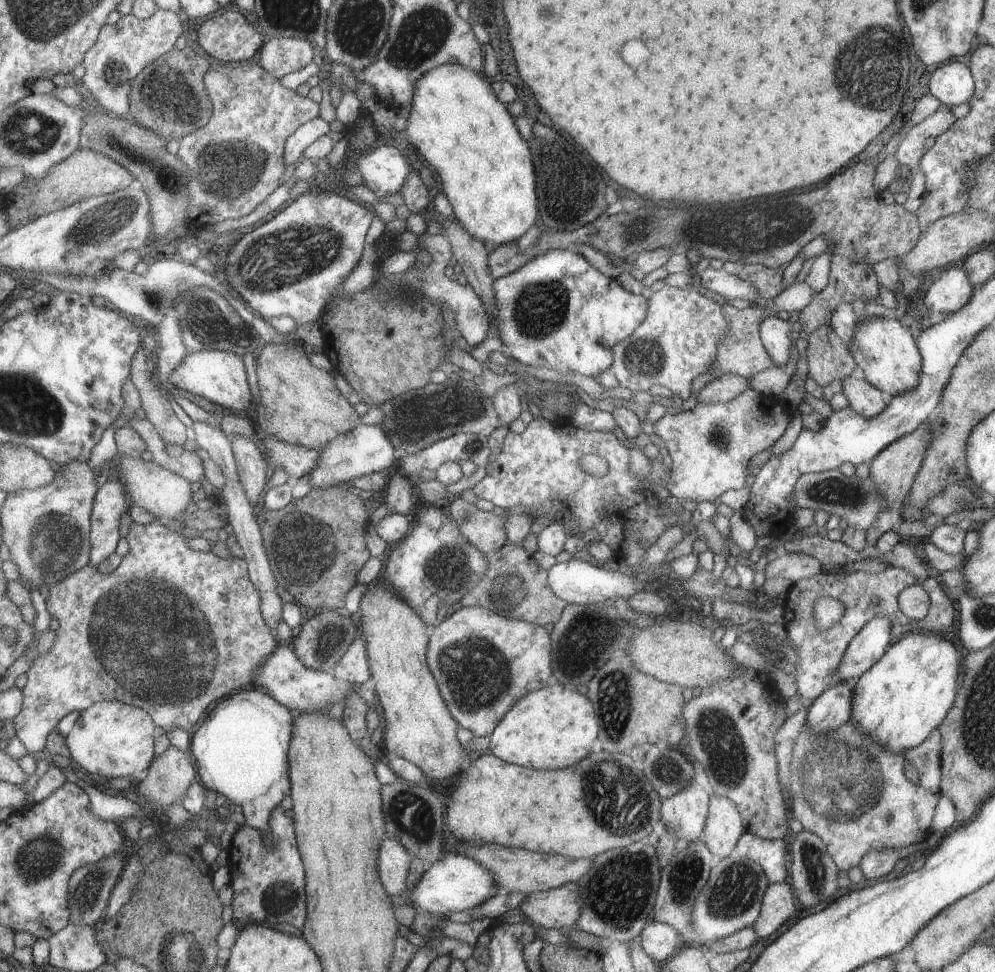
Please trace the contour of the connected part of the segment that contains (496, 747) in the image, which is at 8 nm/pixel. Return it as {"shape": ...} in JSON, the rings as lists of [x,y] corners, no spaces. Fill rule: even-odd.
{"shape":[[[553,682],[539,692],[527,694],[515,704],[515,708],[511,708],[511,712],[499,722],[499,726],[491,734],[489,752],[509,764],[535,768],[535,770],[545,770],[545,768],[555,770],[555,768],[567,768],[585,760],[591,754],[591,748],[597,736],[599,736],[599,712],[595,704],[589,700],[589,696],[569,690],[565,684]]]}

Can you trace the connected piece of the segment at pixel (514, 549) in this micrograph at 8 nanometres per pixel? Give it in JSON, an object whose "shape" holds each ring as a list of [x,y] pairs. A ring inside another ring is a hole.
{"shape":[[[509,542],[501,550],[493,552],[493,556],[489,556],[487,560],[487,572],[479,580],[475,580],[475,588],[467,592],[461,600],[463,608],[487,608],[497,614],[503,614],[505,618],[521,618],[523,622],[531,622],[537,626],[555,626],[561,620],[569,604],[557,598],[549,584],[549,572],[539,566],[533,554]]]}

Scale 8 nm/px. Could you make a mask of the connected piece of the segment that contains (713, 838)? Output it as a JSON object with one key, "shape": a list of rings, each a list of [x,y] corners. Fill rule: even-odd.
{"shape":[[[713,790],[709,822],[707,822],[707,830],[703,838],[709,844],[711,852],[715,852],[715,858],[723,860],[735,854],[737,840],[743,834],[745,834],[745,828],[743,828],[743,820],[737,806],[729,798],[717,796]]]}

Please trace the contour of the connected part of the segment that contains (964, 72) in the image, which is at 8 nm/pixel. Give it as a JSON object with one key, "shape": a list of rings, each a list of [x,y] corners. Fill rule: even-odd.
{"shape":[[[949,62],[941,64],[931,72],[929,78],[929,90],[933,98],[937,98],[947,108],[967,104],[973,96],[975,80],[971,74],[971,68],[961,62]]]}

